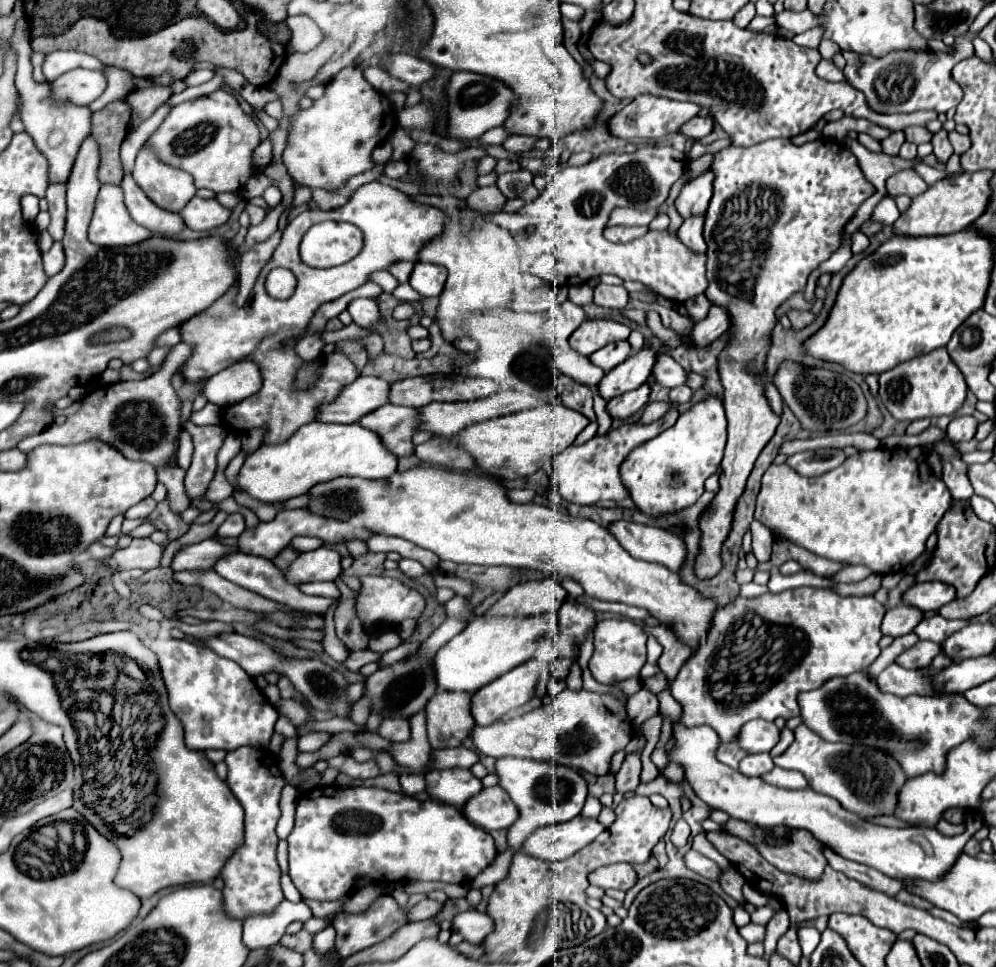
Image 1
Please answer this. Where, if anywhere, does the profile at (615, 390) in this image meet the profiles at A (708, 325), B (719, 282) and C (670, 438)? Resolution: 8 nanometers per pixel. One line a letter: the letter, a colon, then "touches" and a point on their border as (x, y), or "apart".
A: apart
B: apart
C: apart

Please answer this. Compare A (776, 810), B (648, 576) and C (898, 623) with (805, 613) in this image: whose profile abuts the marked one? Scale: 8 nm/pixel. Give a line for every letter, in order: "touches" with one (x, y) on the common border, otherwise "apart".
A: touches (703, 724)
B: touches (709, 632)
C: touches (881, 622)

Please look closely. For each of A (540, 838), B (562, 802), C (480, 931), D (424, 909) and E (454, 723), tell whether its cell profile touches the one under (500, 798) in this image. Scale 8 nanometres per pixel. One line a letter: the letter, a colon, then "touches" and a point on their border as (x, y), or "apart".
A: apart
B: touches (511, 801)
C: apart
D: apart
E: apart

